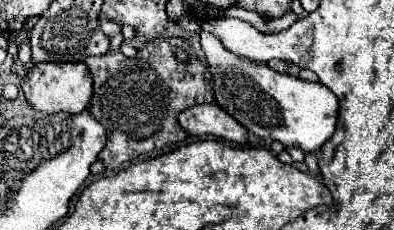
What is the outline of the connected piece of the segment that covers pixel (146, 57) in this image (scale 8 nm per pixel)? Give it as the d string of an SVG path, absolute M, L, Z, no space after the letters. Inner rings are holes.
M99 18L101 30L111 38L111 48L103 56L89 56L85 60L93 76L93 98L89 104L91 114L105 126L107 144L99 154L99 160L107 170L115 170L135 156L151 150L183 142L187 134L179 128L177 116L185 108L211 102L211 74L203 62L199 62L191 46L179 38L157 38L139 50L135 58L125 58L119 50L123 36L117 22ZM175 48L183 48L191 54L189 64L175 60Z

